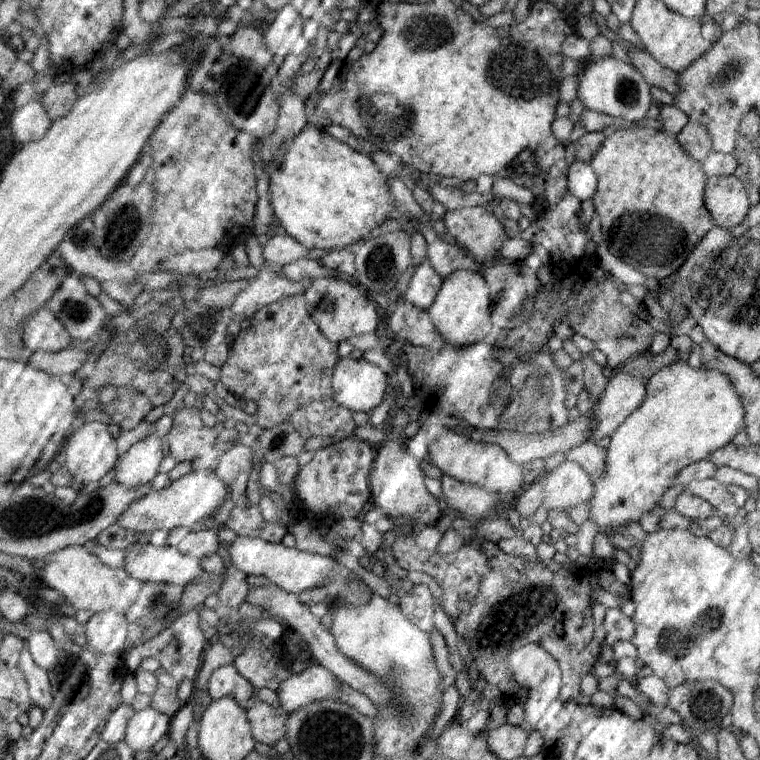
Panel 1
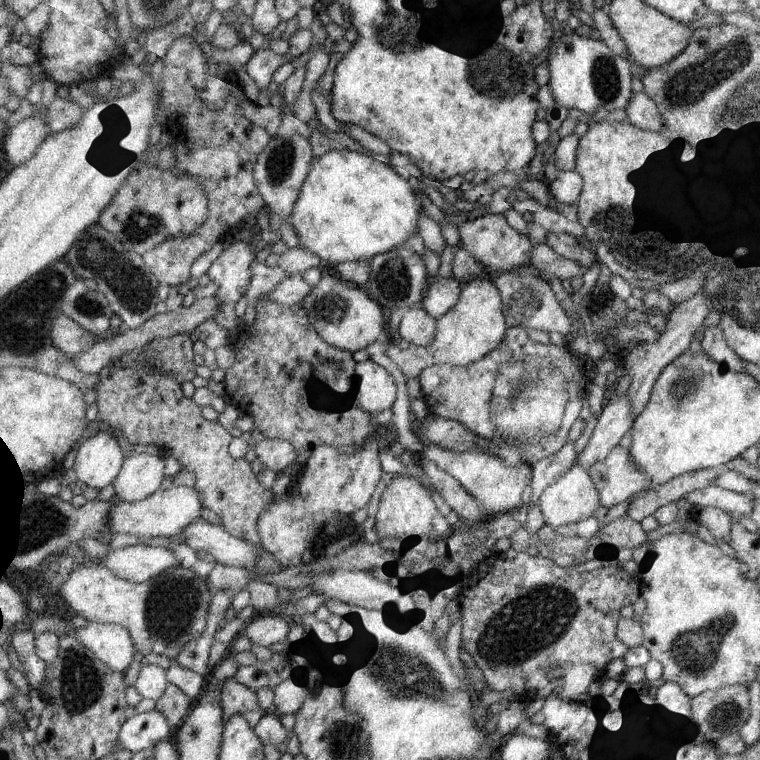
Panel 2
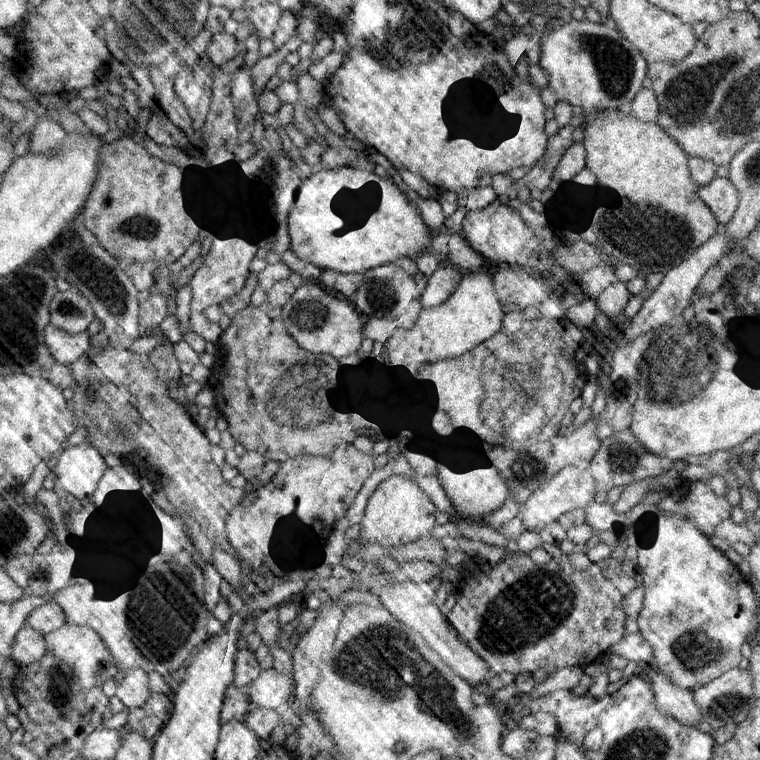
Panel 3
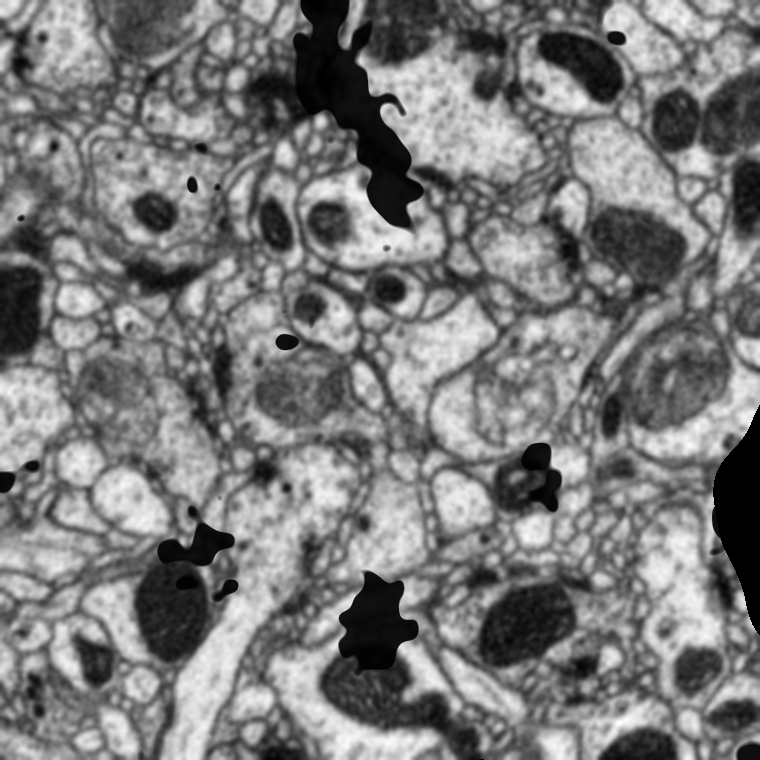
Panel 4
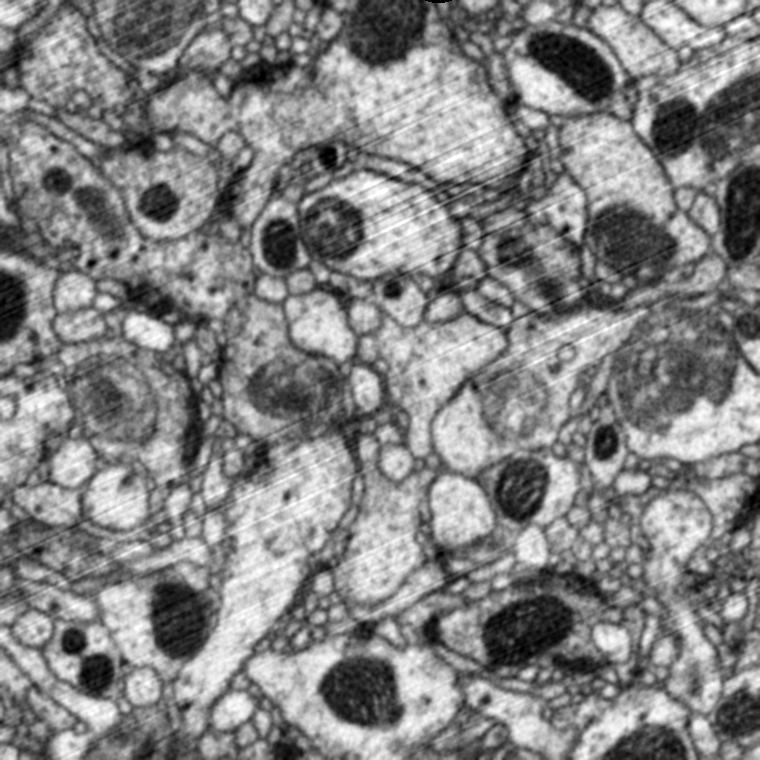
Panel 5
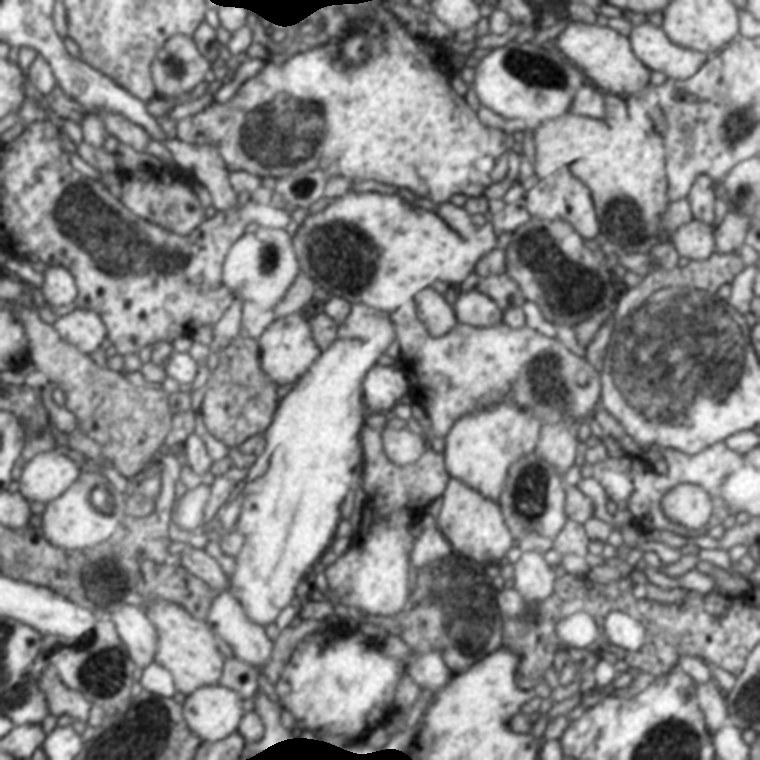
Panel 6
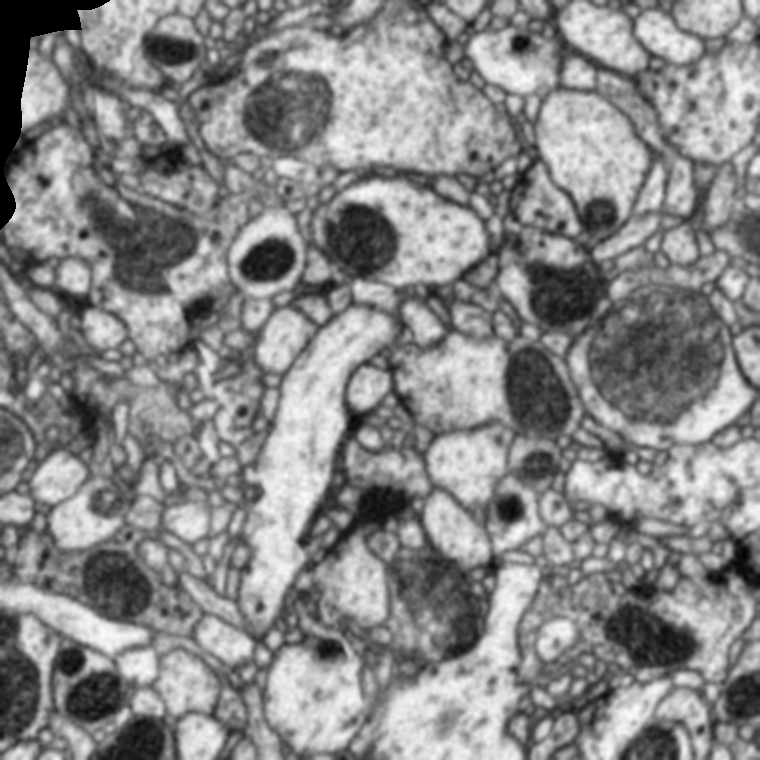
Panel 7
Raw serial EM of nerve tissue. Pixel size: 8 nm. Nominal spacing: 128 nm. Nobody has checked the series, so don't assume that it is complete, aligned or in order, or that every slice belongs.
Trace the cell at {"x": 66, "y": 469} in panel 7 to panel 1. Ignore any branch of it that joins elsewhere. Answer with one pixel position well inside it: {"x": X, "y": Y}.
{"x": 93, "y": 451}

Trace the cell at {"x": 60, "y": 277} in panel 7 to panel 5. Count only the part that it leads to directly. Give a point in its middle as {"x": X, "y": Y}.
{"x": 75, "y": 291}

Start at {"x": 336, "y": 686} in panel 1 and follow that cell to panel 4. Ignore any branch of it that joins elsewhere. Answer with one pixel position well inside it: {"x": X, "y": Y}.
{"x": 257, "y": 701}

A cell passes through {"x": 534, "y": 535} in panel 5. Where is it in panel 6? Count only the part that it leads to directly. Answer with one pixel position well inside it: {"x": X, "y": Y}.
{"x": 534, "y": 579}

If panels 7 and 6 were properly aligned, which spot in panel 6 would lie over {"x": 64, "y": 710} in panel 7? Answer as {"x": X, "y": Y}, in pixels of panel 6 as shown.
{"x": 72, "y": 688}

